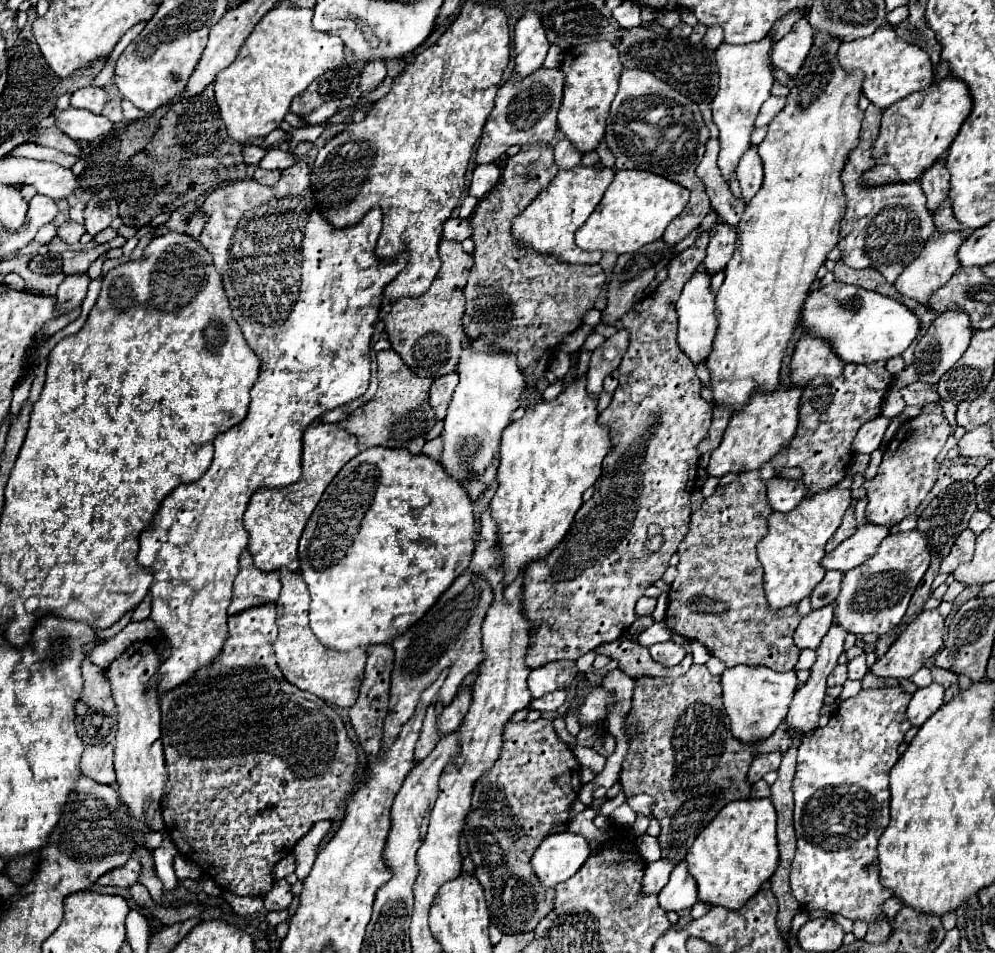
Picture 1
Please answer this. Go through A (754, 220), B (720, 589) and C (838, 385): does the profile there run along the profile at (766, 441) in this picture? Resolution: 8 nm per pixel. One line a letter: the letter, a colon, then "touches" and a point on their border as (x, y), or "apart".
A: touches (752, 394)
B: touches (748, 470)
C: touches (797, 425)

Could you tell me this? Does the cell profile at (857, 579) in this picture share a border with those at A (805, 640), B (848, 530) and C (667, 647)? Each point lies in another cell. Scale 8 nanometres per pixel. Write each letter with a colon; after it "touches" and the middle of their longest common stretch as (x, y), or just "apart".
A: touches (833, 613)
B: apart
C: apart

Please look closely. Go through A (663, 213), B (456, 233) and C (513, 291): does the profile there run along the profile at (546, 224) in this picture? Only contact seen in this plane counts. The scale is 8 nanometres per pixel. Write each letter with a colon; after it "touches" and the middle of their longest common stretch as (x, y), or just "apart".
A: touches (589, 216)
B: apart
C: touches (536, 250)

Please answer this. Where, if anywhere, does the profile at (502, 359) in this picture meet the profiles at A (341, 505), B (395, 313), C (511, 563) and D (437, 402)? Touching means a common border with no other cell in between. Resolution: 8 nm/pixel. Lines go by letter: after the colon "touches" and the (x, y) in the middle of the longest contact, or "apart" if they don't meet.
A: touches (449, 474)
B: touches (459, 353)
C: touches (501, 435)
D: touches (452, 395)

